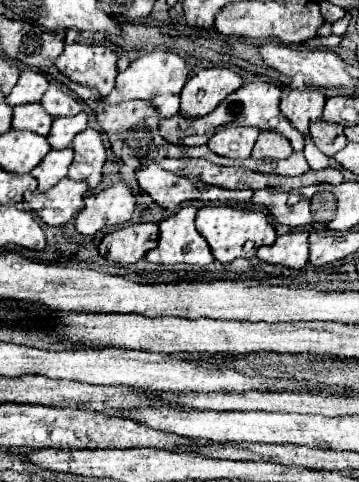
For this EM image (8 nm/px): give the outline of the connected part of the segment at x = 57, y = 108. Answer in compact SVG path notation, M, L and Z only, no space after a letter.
M50 84L46 94L42 96L42 104L44 104L44 110L52 116L52 118L58 118L58 116L74 116L82 110L86 110L86 102L66 94L58 84Z

